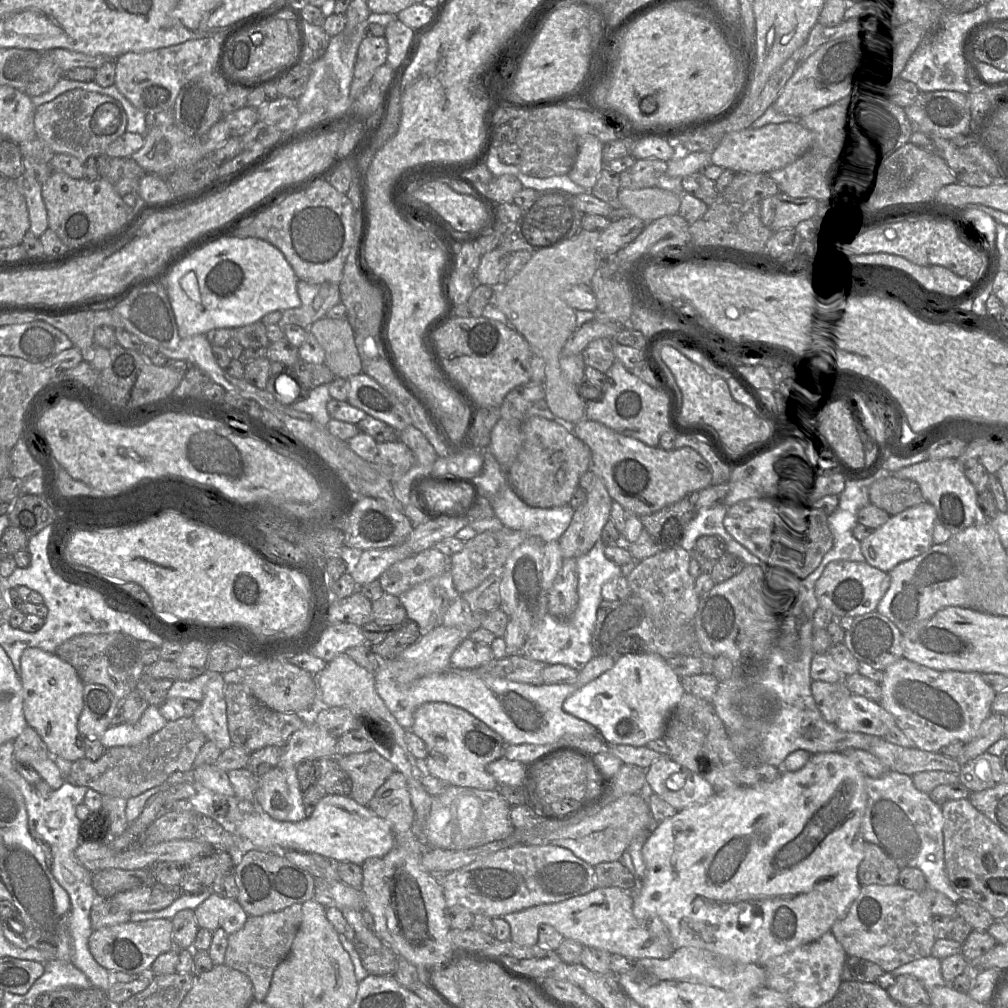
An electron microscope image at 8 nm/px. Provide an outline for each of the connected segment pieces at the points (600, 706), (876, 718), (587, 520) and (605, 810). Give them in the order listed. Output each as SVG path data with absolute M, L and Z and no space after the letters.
M651 652L622 655L616 659L610 670L567 697L562 705L563 711L593 725L599 735L609 743L646 746L649 741L662 738L670 713L685 693L680 677L669 667L666 660Z
M851 694L837 703L838 719L834 723L845 732L859 732L884 737L893 726L894 717L879 702Z
M595 474L590 489L586 490L585 503L574 512L570 525L558 541L563 558L578 558L601 540L613 503L604 481Z
M641 794L626 795L608 803L595 814L584 817L575 824L547 834L542 842L566 848L595 867L600 863L620 860L632 840L640 834L649 834L653 825L647 798Z

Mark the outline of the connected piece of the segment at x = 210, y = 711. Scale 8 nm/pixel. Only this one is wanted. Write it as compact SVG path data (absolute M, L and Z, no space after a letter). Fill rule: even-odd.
M222 675L214 676L208 682L204 697L193 715L194 722L207 741L212 741L222 751L233 745L227 724L226 685Z

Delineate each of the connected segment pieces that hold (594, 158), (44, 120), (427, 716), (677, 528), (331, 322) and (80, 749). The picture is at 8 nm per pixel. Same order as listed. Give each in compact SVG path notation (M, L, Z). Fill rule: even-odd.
M584 134L578 138L577 157L567 175L586 191L593 188L603 170L603 145L604 143L592 134Z
M76 88L38 106L34 115L34 125L36 137L46 143L54 154L69 154L84 163L92 155L106 153L108 146L126 132L127 115L122 104L113 97Z
M426 702L415 710L410 729L426 745L427 757L422 764L427 773L453 786L498 789L498 782L486 767L502 757L506 743L498 733L472 714L452 704Z
M689 495L659 511L639 518L653 541L662 550L669 550L680 547L685 529L697 511L695 495Z
M326 316L308 329L325 351L325 364L335 378L348 379L362 373L362 363L354 342L352 327L347 318Z
M37 647L26 648L23 651L20 668L23 686L23 713L28 726L39 734L52 757L58 756L71 762L84 758L84 737L78 730L78 719L83 709L84 683L76 670L56 653L49 653Z

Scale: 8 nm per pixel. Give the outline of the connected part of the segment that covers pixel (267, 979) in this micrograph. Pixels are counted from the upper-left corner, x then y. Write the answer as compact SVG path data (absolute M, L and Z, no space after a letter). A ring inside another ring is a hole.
M297 903L277 912L248 916L240 930L228 935L224 964L248 976L253 986L254 1000L265 1000L274 970L288 956L301 921L302 904Z

